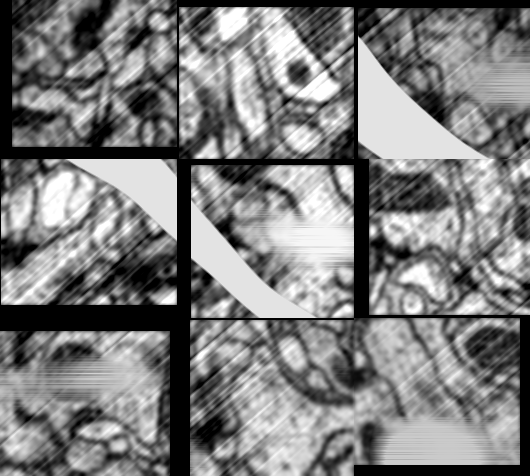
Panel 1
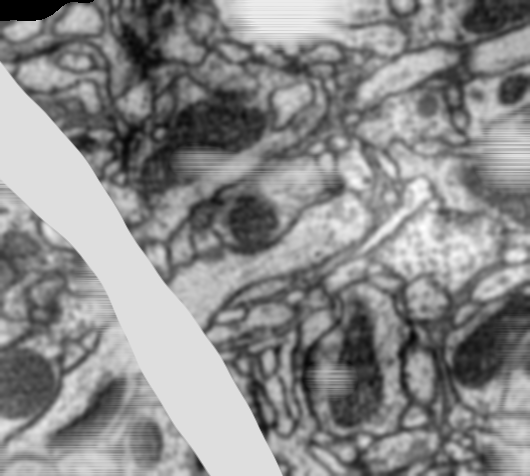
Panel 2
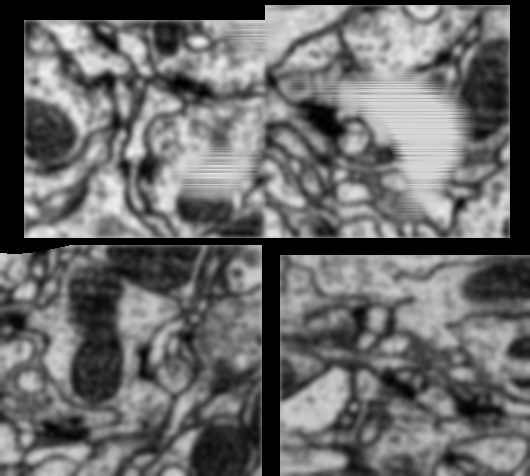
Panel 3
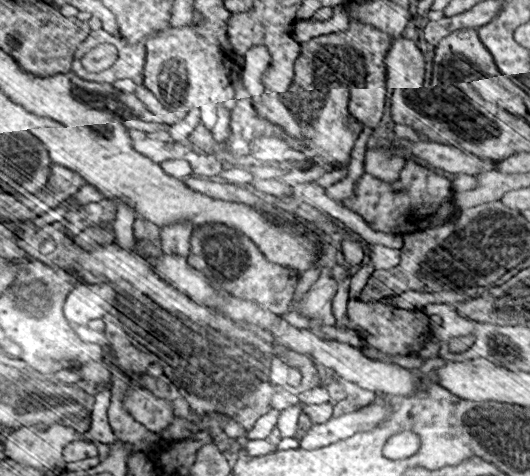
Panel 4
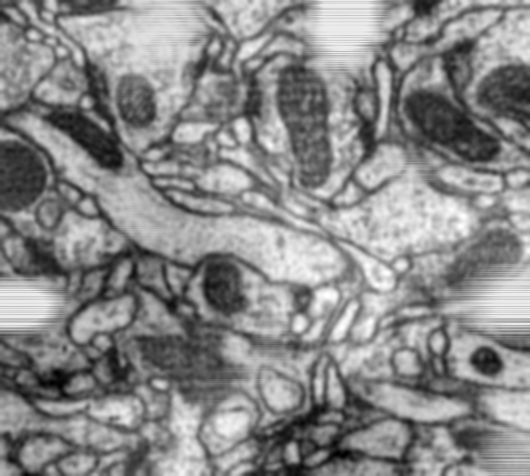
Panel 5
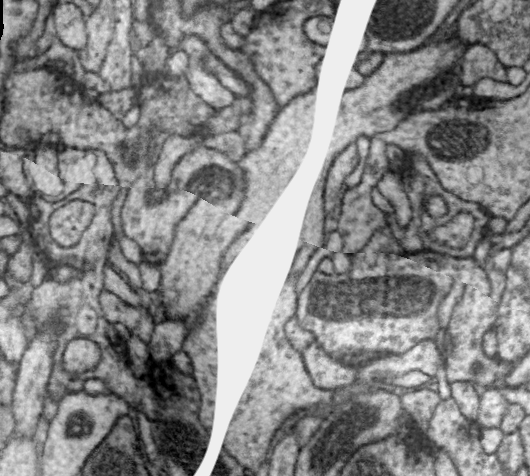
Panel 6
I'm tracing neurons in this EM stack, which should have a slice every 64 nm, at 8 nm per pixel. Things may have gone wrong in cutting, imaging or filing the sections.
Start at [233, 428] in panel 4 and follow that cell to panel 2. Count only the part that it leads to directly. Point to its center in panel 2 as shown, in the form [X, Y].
[238, 54]

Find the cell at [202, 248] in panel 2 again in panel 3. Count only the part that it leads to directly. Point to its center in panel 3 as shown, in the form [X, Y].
[299, 88]

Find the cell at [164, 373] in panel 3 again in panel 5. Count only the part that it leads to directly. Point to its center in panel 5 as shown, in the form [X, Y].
[80, 144]

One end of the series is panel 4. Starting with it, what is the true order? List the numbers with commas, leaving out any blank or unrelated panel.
4, 2, 5, 6, 1, 3

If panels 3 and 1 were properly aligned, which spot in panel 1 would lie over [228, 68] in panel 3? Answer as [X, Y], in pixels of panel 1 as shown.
[485, 184]

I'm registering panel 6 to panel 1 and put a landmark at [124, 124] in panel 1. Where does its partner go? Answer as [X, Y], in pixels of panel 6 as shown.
[466, 350]

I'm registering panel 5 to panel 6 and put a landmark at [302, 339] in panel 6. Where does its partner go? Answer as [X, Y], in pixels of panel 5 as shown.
[358, 188]

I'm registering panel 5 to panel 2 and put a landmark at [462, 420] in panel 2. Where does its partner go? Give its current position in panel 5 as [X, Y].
[402, 51]

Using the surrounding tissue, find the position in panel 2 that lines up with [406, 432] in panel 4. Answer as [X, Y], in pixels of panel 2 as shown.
[408, 18]

